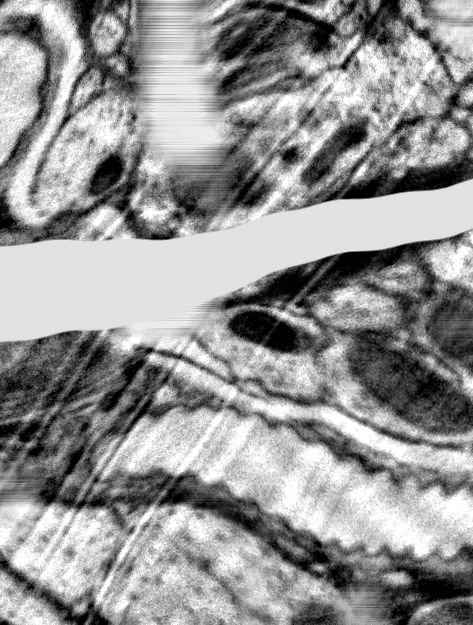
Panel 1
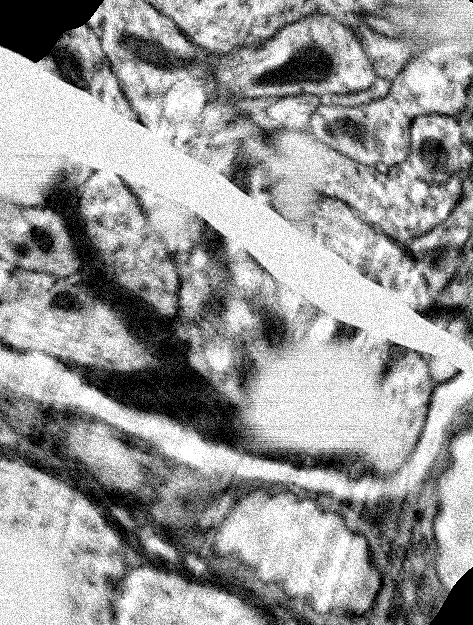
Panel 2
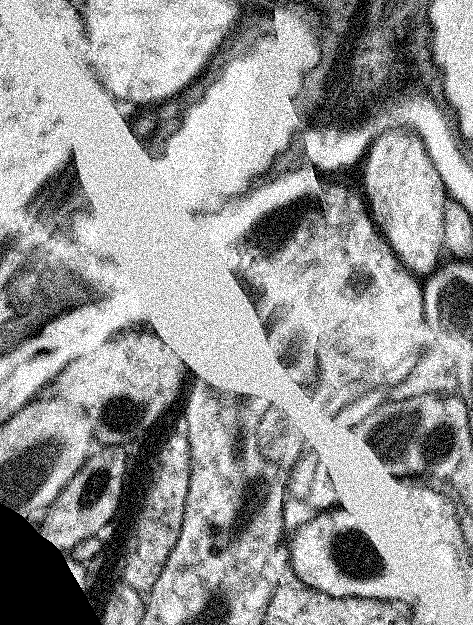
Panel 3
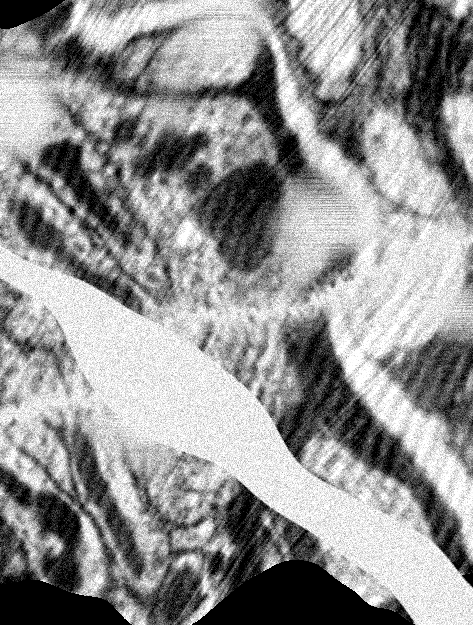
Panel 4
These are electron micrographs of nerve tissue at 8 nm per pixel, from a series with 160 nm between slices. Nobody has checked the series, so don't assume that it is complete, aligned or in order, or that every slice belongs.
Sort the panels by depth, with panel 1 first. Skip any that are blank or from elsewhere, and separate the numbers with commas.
1, 3, 2, 4

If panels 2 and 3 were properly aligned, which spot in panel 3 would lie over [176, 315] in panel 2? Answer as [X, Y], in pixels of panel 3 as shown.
[176, 405]

